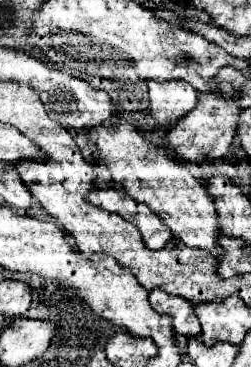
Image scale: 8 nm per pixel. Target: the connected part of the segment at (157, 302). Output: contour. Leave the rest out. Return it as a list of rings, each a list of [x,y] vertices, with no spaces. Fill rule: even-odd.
[[[153,289],[149,293],[149,303],[157,313],[169,315],[173,319],[173,329],[177,333],[187,335],[187,337],[199,335],[199,319],[191,311],[191,303],[187,299],[177,297],[177,295],[169,295],[161,289]]]

